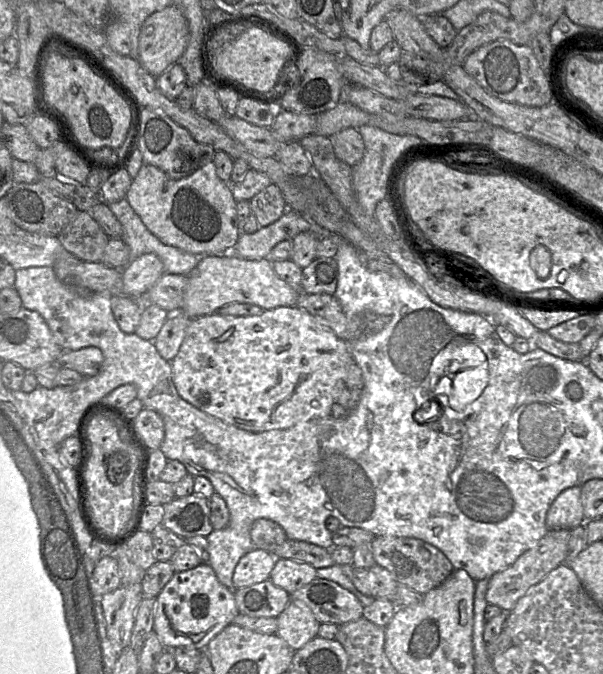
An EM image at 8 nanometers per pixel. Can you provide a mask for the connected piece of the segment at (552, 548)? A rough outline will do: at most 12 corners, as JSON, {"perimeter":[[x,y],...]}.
{"perimeter":[[554,529],[487,585],[488,604],[511,611],[564,563],[571,529]]}

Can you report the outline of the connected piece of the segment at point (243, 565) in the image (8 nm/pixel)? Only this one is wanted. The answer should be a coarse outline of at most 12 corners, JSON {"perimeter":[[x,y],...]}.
{"perimeter":[[254,548],[239,559],[232,577],[242,588],[269,579],[276,561]]}

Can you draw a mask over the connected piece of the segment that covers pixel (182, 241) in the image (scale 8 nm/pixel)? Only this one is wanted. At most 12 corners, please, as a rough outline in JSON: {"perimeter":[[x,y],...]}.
{"perimeter":[[213,161],[178,180],[143,164],[126,199],[152,234],[232,254],[241,234]]}

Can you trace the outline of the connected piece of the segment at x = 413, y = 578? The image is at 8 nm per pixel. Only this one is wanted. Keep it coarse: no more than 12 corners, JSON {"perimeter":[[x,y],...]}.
{"perimeter":[[375,535],[376,564],[420,594],[455,570],[420,539]]}

